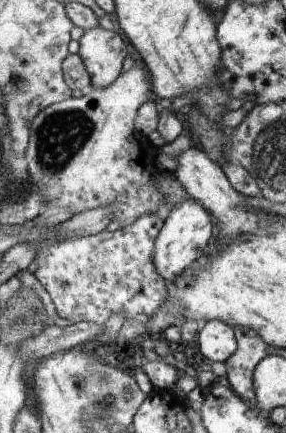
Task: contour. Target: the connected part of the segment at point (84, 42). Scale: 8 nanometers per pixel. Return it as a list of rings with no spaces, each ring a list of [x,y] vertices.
[[[99,26],[87,30],[79,44],[79,54],[90,73],[92,87],[106,88],[114,84],[122,75],[125,57],[129,55],[125,39]]]

